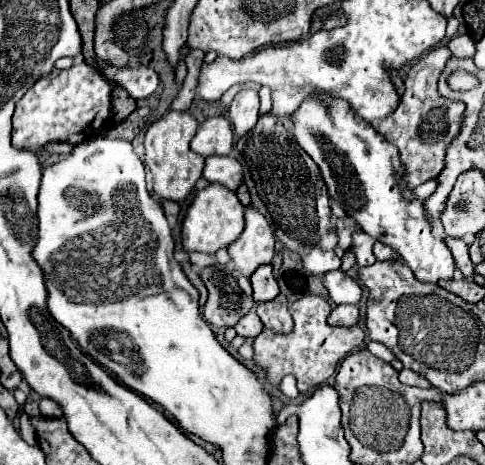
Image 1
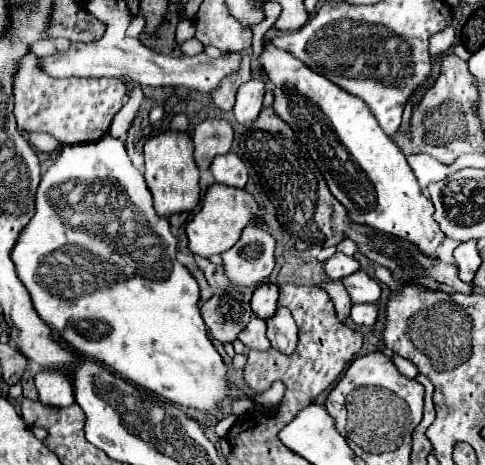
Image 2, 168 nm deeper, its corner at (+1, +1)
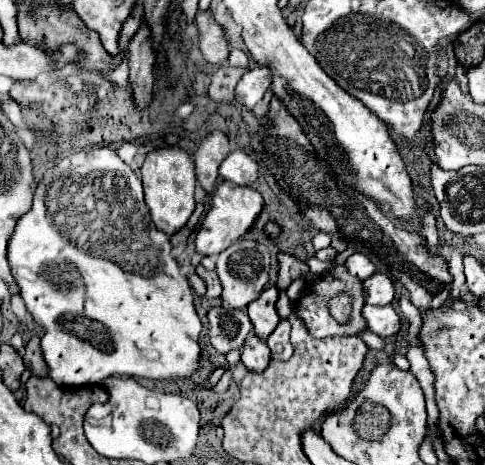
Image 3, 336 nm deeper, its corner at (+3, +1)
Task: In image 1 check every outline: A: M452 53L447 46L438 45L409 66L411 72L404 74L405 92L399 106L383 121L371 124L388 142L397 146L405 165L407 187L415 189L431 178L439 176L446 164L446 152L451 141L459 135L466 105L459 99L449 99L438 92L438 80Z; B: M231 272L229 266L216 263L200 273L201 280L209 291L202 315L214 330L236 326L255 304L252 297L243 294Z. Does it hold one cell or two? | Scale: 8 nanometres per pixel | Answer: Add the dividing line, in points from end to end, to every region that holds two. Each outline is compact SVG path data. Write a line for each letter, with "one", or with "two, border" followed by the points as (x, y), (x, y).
A: one
B: one

